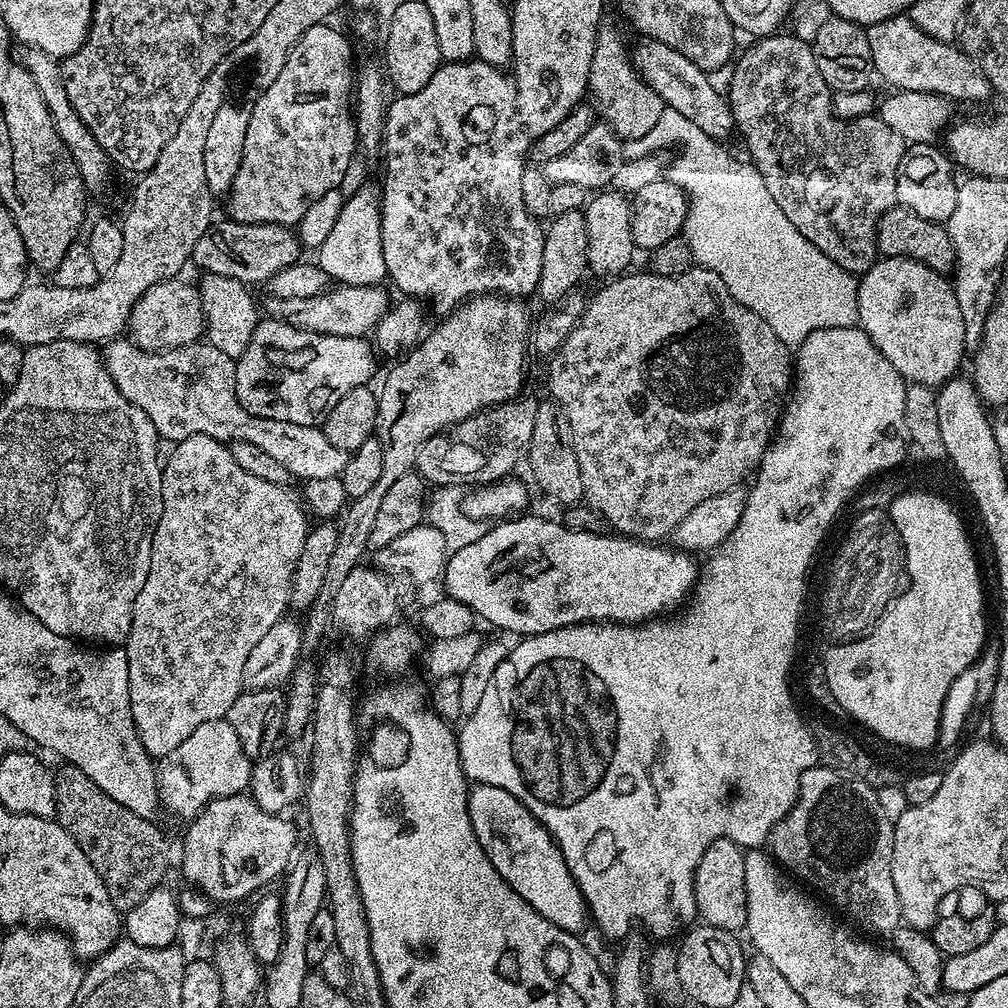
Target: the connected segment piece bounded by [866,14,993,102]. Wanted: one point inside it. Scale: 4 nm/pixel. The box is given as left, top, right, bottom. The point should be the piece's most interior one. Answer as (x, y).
(902, 54)

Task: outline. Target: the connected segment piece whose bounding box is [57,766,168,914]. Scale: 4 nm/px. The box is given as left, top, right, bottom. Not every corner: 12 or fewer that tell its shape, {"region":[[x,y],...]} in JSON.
{"region":[[79,768],[58,820],[127,914],[161,887],[168,844]]}

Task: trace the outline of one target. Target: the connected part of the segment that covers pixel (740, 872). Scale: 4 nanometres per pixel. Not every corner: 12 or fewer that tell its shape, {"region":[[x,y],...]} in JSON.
{"region":[[707,845],[692,882],[694,912],[723,932],[745,927],[744,852]]}

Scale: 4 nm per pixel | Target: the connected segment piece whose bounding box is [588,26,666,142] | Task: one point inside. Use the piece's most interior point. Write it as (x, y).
(626, 103)

